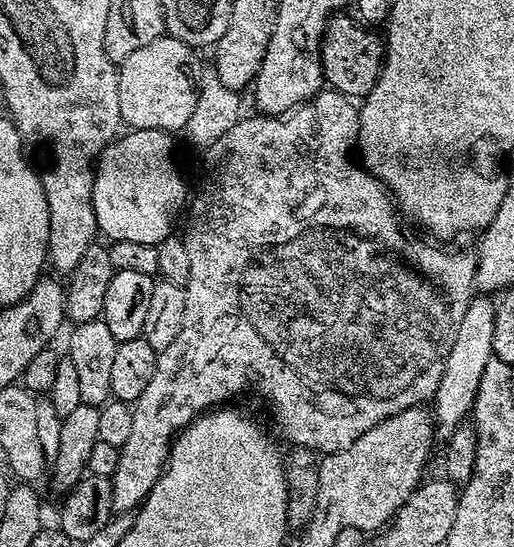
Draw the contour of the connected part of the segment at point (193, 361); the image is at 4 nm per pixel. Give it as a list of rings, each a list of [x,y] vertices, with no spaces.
[[[321,90],[307,100],[305,104],[299,104],[296,108],[290,109],[288,112],[283,112],[277,116],[266,116],[263,114],[255,114],[256,116],[245,115],[243,118],[237,119],[234,126],[230,126],[230,130],[226,130],[226,134],[222,134],[222,138],[218,138],[214,143],[207,145],[204,156],[204,177],[200,180],[200,189],[196,192],[196,197],[191,197],[190,207],[188,212],[188,229],[182,232],[182,239],[186,246],[186,254],[190,254],[190,278],[186,281],[184,293],[186,294],[186,318],[182,318],[182,331],[178,333],[178,338],[174,338],[174,342],[170,342],[170,346],[166,346],[166,350],[162,350],[156,357],[156,365],[154,366],[154,374],[150,377],[150,382],[146,386],[146,390],[142,390],[142,394],[131,405],[133,418],[131,421],[131,435],[128,435],[125,445],[118,448],[116,458],[116,469],[110,477],[112,481],[112,510],[113,513],[132,512],[139,509],[144,500],[150,494],[150,490],[158,482],[158,478],[164,473],[169,456],[172,455],[172,445],[177,436],[196,419],[197,416],[215,409],[217,406],[223,405],[231,396],[236,396],[251,380],[256,380],[256,388],[262,395],[268,396],[268,400],[272,403],[272,412],[276,415],[276,420],[280,423],[280,428],[293,441],[293,445],[301,448],[311,448],[317,454],[327,454],[337,452],[338,450],[346,450],[346,446],[353,444],[358,438],[362,438],[366,426],[371,426],[380,423],[380,421],[390,418],[394,414],[398,414],[407,408],[415,408],[423,405],[425,402],[431,401],[432,395],[438,390],[438,378],[442,378],[442,370],[444,369],[444,359],[450,354],[450,346],[454,346],[454,334],[458,330],[458,322],[462,322],[462,314],[466,314],[466,306],[470,306],[474,295],[475,274],[477,257],[471,252],[459,252],[458,249],[452,248],[456,246],[441,246],[439,243],[433,242],[431,239],[425,238],[423,235],[417,234],[415,231],[407,232],[400,225],[402,221],[401,213],[398,211],[389,191],[381,184],[377,176],[373,176],[367,168],[361,166],[354,159],[354,149],[357,147],[360,139],[360,113],[357,105],[353,103],[349,97],[343,96],[341,92],[335,90]]]

